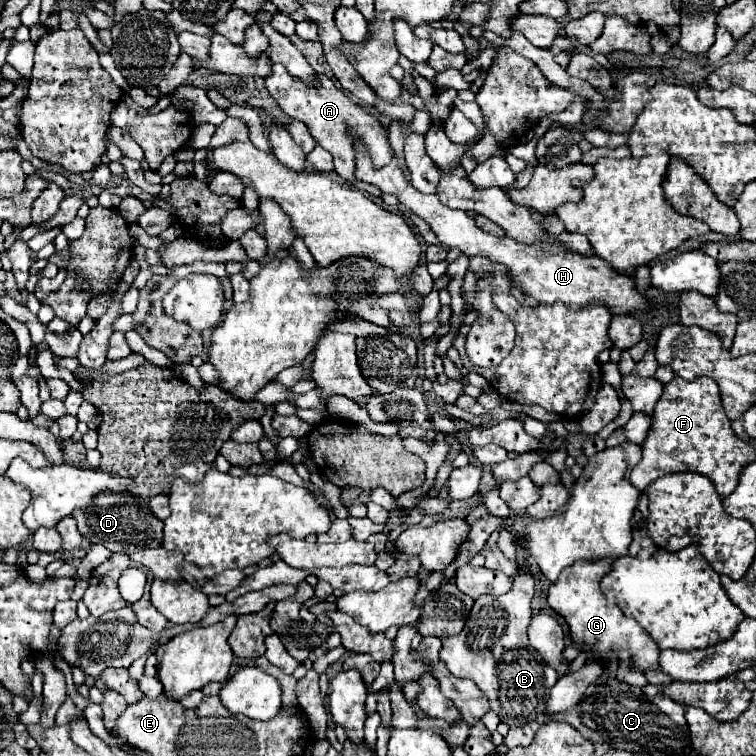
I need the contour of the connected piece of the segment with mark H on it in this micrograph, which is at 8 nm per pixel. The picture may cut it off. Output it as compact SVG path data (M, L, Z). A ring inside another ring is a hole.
M357 144L357 178L363 182L369 182L377 186L385 194L397 196L401 204L411 208L419 218L423 218L431 230L437 234L441 244L445 248L461 248L463 254L471 256L487 256L491 262L501 262L509 268L509 274L513 278L513 284L521 284L525 294L531 294L541 304L555 304L563 302L573 310L587 308L589 304L603 304L611 310L611 314L631 314L635 310L649 308L649 302L637 292L635 280L615 272L605 260L599 260L597 256L583 256L575 250L567 250L557 236L547 238L543 246L527 246L521 242L515 242L509 236L497 238L487 234L485 230L477 228L475 220L463 212L463 210L451 210L445 204L439 202L437 194L421 194L417 192L403 176L403 170L399 168L397 158L381 170L375 170L371 166L371 158L367 156L367 150L363 144Z

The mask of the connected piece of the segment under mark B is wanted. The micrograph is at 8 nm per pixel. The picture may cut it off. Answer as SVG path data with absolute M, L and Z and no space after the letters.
M515 560L517 586L501 596L479 596L471 608L465 628L457 636L443 636L439 658L457 678L469 678L489 698L491 710L509 726L523 726L545 712L557 672L545 664L541 654L529 646L527 628L531 622L531 598L535 580L527 566Z

